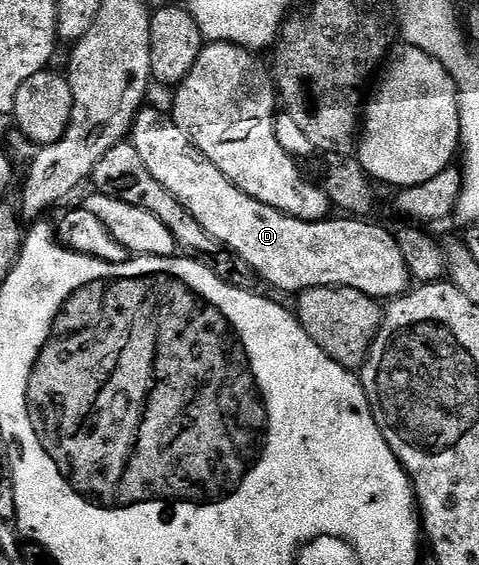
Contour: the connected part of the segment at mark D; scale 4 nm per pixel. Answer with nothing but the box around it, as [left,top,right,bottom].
[130,110,410,301]

